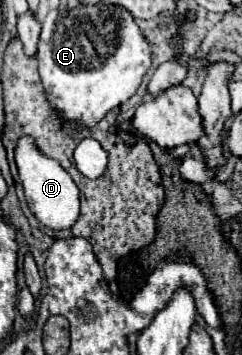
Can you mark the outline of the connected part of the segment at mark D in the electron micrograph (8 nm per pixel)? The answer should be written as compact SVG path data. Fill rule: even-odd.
M28 135L20 137L18 143L16 143L16 167L18 167L22 187L24 187L26 203L34 211L36 219L44 227L54 229L54 231L56 229L68 229L78 221L78 215L80 215L80 189L72 181L68 171L62 169L62 165L56 159L46 157L36 147L34 139L28 137Z

